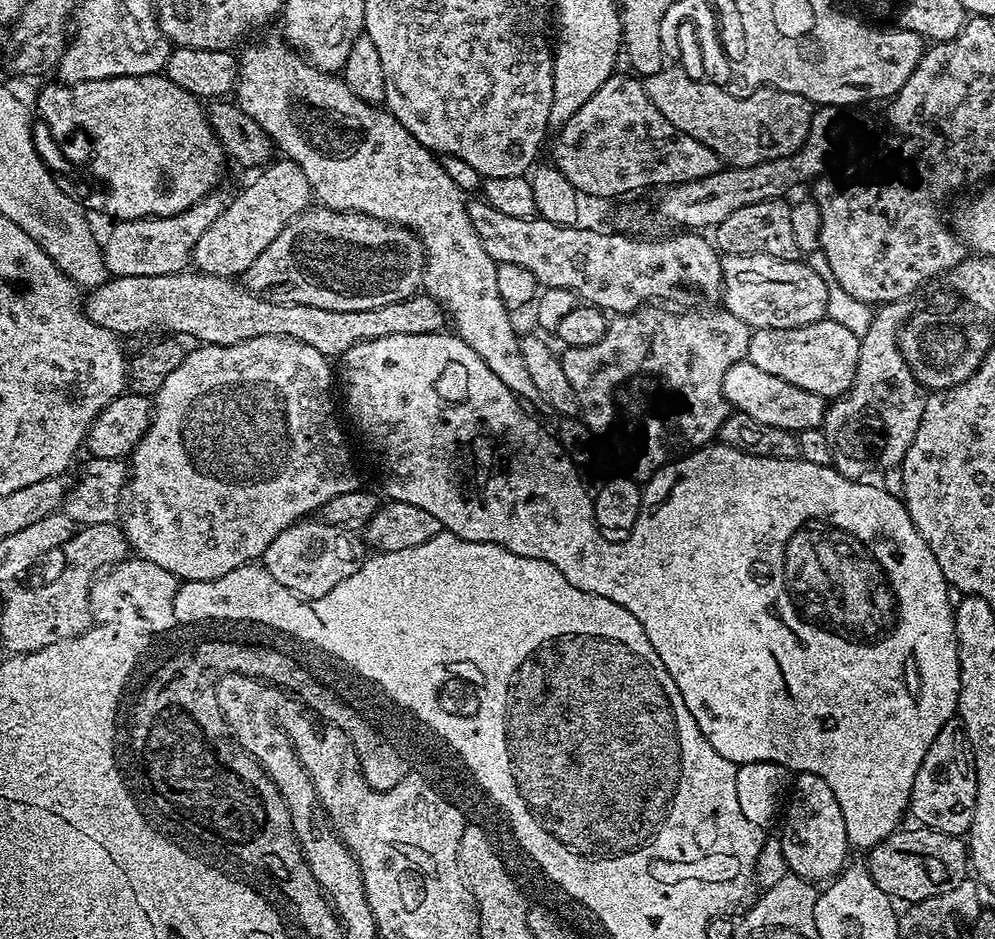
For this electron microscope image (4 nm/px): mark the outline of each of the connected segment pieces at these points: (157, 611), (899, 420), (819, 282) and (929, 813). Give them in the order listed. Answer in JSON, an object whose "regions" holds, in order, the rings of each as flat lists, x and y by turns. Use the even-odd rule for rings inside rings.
{"regions":[[[139,558,121,562,97,575,90,590,90,610,97,625,112,624,137,634,165,634,177,627,174,618,174,598,181,581,170,570,154,566,154,562]],[[895,300,873,311,870,330,860,337,854,382,848,392,827,405,822,427,832,444,832,463,848,480,860,480,867,472,895,469,918,434,926,389,904,363,898,343,900,329,910,315,908,306,908,300]],[[766,254,749,256,724,256,720,261,723,274,722,306,725,311,741,318,752,329,792,329,823,319,827,312,827,279,812,269,811,263,800,260,779,260]],[[954,718,946,722,942,730,938,730,938,738,930,742,930,750,926,750,926,758,922,766,918,766,918,774,914,774,910,816,916,819,913,821,917,825,964,838,972,825,977,794,978,782,972,743,964,724,959,718]]]}

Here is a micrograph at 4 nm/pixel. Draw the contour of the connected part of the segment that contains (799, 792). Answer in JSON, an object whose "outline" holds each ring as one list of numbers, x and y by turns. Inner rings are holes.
{"outline":[[809,772,799,773,791,781,790,795,786,801,786,807,782,812,784,829,780,832,780,852,788,863,787,871,793,876,801,876,803,880,813,882,828,882,833,879,845,867,844,855,850,851,848,835,846,834,846,822,842,814,842,806,838,806,838,798,834,798,834,790,818,778,818,774]]}

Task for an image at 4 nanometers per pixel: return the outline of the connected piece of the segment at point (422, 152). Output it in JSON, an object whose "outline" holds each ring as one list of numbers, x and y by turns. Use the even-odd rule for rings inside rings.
{"outline":[[272,36,261,44,249,43,239,57,240,79,234,89,241,110,250,114,262,130,280,148,287,159,295,162,306,174,315,199,325,208,339,212,361,212,384,220,387,224,402,224,420,237,424,251,424,282,427,295,433,296,450,317,455,335,460,337,490,370,517,396,536,400,539,392,526,366,520,349,521,337,512,329,509,309,498,298,496,261,482,250,482,242,470,222,465,193,454,184,440,165,437,153,431,152,392,113,358,98,354,90,339,75,324,72,311,60,297,52,287,39]]}

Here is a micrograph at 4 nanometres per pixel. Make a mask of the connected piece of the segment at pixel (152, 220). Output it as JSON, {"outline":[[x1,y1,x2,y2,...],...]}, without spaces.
{"outline":[[220,194,203,196,190,210,173,216,148,216,145,220,122,220,103,241,104,264,112,276,157,276,185,271,189,267,192,251,198,238,222,214,225,197]]}

